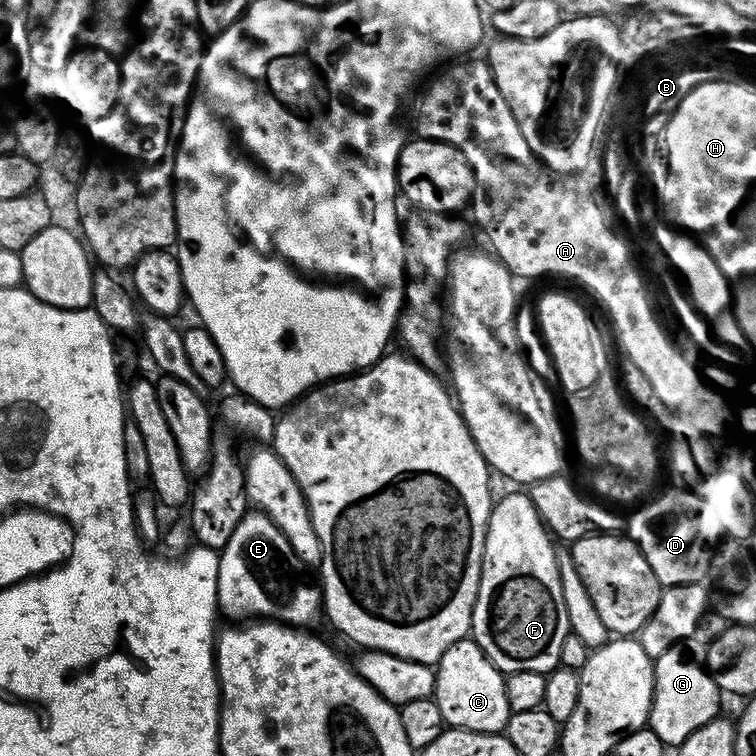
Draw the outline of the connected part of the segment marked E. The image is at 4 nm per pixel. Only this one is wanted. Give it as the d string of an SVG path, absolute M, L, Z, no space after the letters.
M255 511L249 516L248 513L241 515L228 543L219 553L220 578L216 581L219 611L232 620L240 620L236 622L271 618L292 626L304 626L321 603L321 589L313 577L313 581L308 577L309 565L301 560L285 532L263 511Z

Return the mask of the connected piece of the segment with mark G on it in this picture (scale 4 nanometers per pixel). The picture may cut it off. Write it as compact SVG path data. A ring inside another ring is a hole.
M688 642L675 644L674 650L666 650L666 654L655 657L654 660L656 685L652 691L652 709L648 715L648 724L666 746L681 745L696 730L721 715L722 693L716 686L715 675L709 669L709 673L704 669L703 650L691 648L690 645Z

